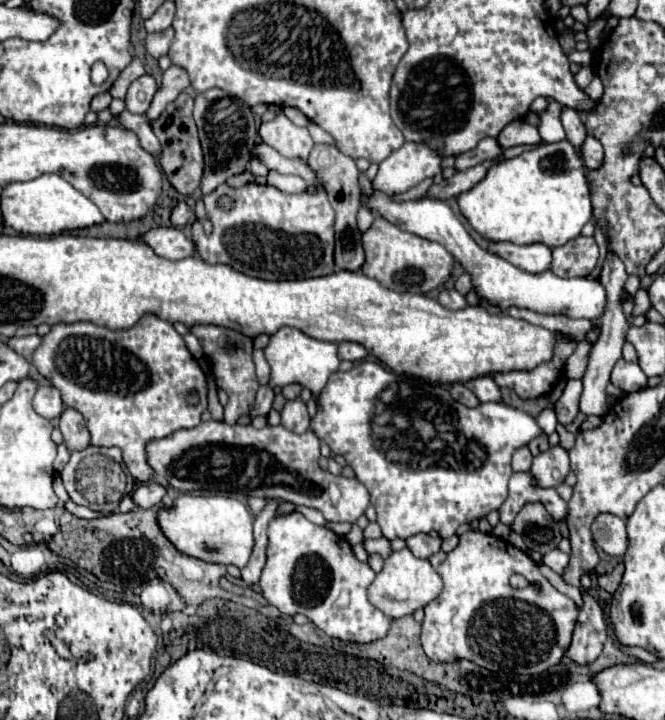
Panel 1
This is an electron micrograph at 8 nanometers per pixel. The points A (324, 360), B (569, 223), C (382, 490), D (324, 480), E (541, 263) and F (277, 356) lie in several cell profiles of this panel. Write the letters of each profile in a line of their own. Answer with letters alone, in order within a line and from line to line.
A F
B
C
D
E

